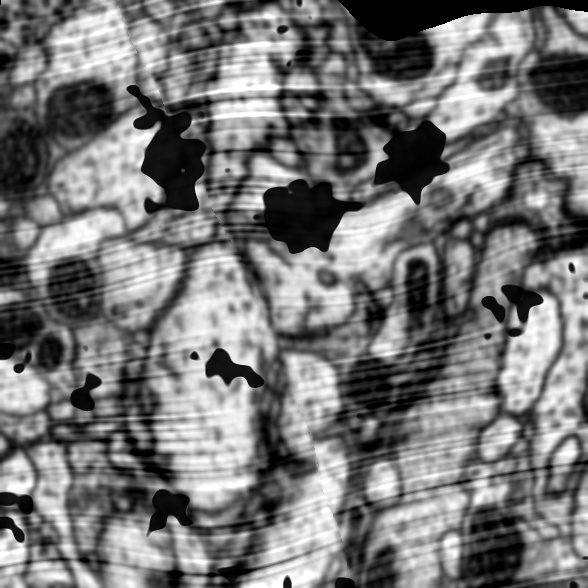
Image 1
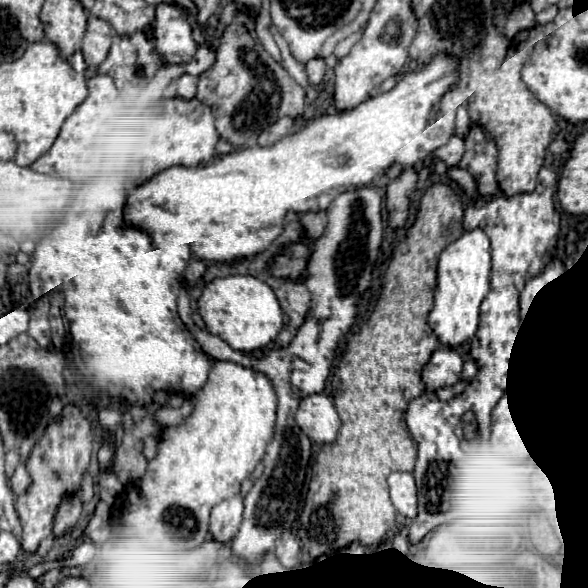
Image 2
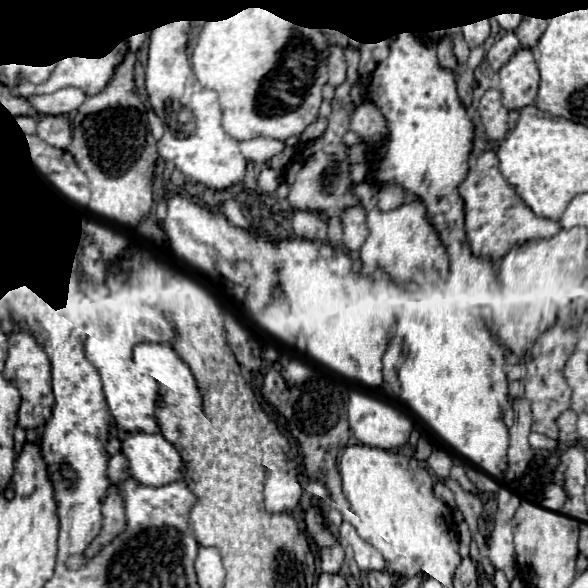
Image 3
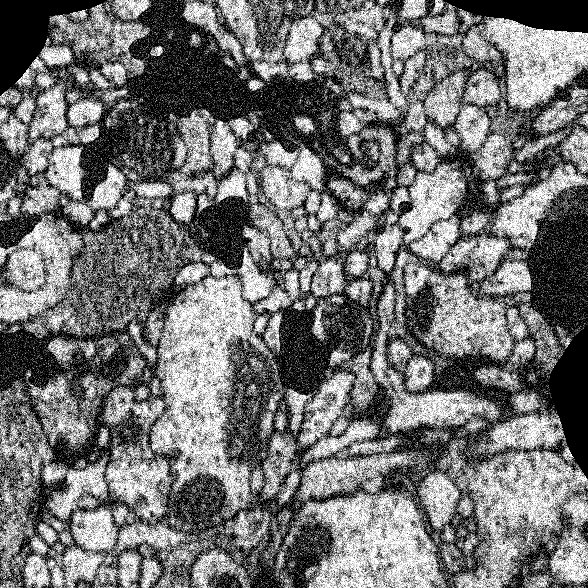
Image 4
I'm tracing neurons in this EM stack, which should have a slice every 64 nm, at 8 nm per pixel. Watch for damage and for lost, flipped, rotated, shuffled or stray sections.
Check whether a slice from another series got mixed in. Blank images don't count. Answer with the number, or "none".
4

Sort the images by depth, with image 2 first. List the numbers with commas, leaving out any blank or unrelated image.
2, 1, 3

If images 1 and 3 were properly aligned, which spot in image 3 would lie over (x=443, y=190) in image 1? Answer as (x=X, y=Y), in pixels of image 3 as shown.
(x=234, y=251)

